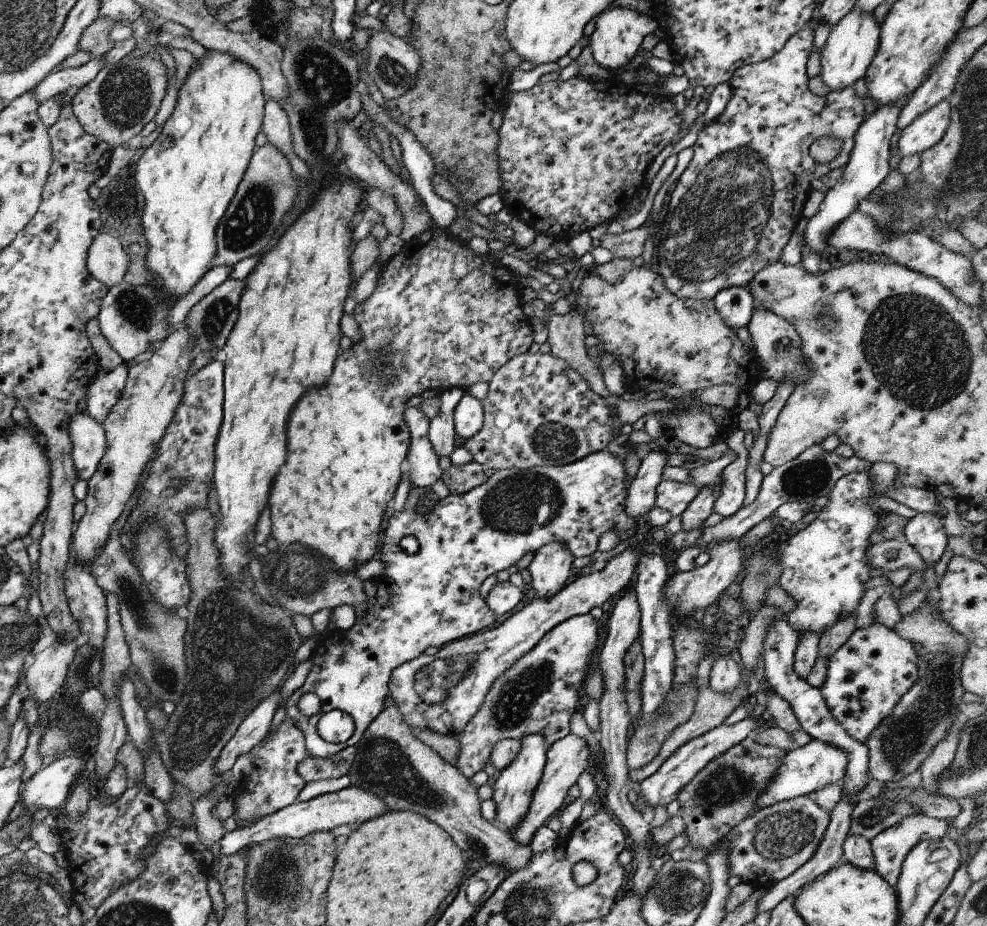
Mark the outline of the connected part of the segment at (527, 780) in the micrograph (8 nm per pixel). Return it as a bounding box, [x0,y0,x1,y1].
[492,735,549,833]

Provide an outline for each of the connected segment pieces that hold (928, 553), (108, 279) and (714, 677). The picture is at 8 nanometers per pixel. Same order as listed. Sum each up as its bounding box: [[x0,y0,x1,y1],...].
[[905,513,947,568],[86,233,128,287],[708,655,741,692]]

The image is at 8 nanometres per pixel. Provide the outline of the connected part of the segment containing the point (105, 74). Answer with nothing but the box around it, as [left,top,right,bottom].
[71,52,167,149]

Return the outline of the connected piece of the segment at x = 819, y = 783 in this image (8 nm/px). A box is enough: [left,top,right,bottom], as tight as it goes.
[756,739,847,808]

